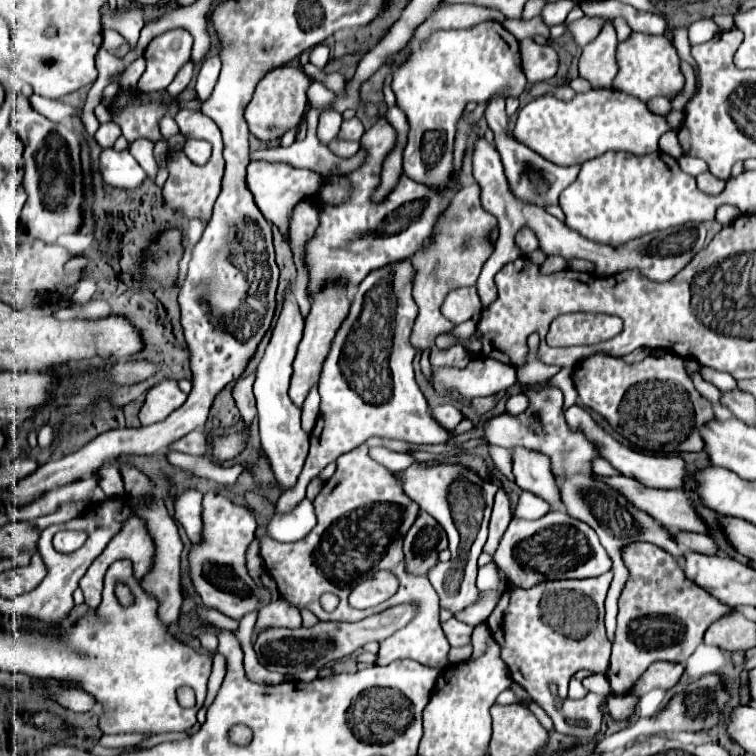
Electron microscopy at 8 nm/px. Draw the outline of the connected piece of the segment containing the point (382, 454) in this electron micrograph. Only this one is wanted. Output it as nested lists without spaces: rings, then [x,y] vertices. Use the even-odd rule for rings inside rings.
[[[371,448],[369,450],[369,456],[383,464],[385,468],[389,468],[391,472],[403,472],[407,470],[411,464],[415,464],[417,460],[411,456],[411,454],[397,454],[397,452],[389,452],[385,448]]]

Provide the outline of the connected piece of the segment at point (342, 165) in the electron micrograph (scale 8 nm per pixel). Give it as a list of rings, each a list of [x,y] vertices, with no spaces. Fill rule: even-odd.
[[[311,108],[307,112],[307,122],[309,122],[309,134],[305,140],[301,142],[293,142],[293,146],[289,148],[281,148],[277,152],[277,146],[271,148],[263,148],[257,152],[251,152],[251,158],[265,158],[265,160],[283,160],[295,168],[311,168],[319,174],[327,176],[345,176],[349,174],[353,168],[357,168],[359,164],[365,160],[366,152],[362,148],[349,160],[343,160],[339,156],[335,156],[327,146],[323,146],[317,138],[315,138],[315,128],[317,128],[317,118],[323,110],[321,108]]]

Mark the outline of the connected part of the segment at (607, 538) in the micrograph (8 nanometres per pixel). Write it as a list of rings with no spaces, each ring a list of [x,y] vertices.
[[[545,388],[537,392],[525,392],[529,396],[529,408],[519,414],[519,416],[499,416],[491,420],[484,426],[475,427],[463,434],[457,435],[448,444],[465,442],[475,438],[485,438],[489,444],[497,444],[503,448],[515,448],[515,446],[525,446],[537,452],[543,452],[551,458],[551,468],[553,474],[567,474],[567,482],[561,484],[563,490],[563,504],[567,508],[567,514],[571,514],[577,520],[587,522],[599,536],[603,548],[609,552],[613,560],[613,582],[607,592],[605,600],[605,626],[609,640],[615,636],[615,618],[617,618],[617,598],[625,586],[627,580],[627,570],[623,566],[623,560],[619,560],[619,546],[625,546],[627,542],[651,542],[673,554],[675,558],[683,558],[681,550],[675,546],[675,540],[671,538],[671,532],[663,526],[659,526],[649,514],[643,514],[641,510],[635,510],[635,506],[627,504],[625,498],[615,494],[609,486],[603,486],[603,482],[595,482],[593,478],[587,478],[591,474],[591,460],[597,458],[595,448],[591,448],[589,442],[585,442],[583,436],[567,430],[567,422],[561,414],[563,406],[563,394],[557,388]]]

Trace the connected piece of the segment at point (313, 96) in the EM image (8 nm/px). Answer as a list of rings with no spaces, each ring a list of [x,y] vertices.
[[[313,82],[307,90],[307,96],[315,106],[329,106],[335,94],[331,90],[327,90],[321,82]]]

